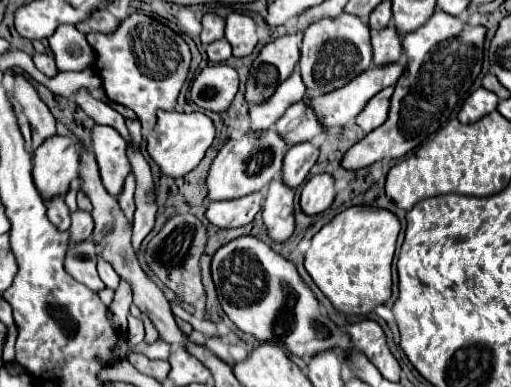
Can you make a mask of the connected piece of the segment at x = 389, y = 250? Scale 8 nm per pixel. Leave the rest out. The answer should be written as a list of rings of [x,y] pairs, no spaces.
[[[349,207],[335,215],[311,241],[309,251],[305,253],[305,269],[323,291],[323,295],[333,303],[341,313],[369,315],[377,305],[383,305],[391,297],[391,263],[395,253],[395,241],[399,235],[399,219],[387,209],[365,209]]]

